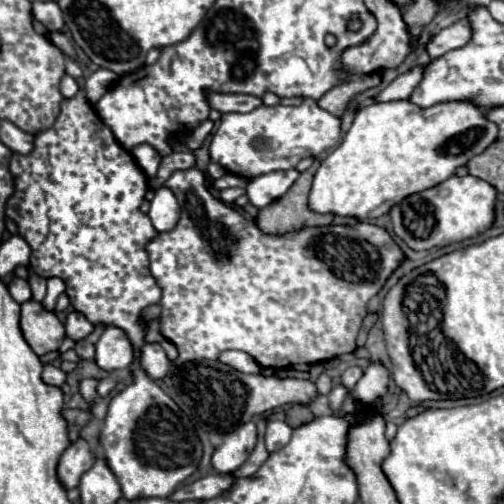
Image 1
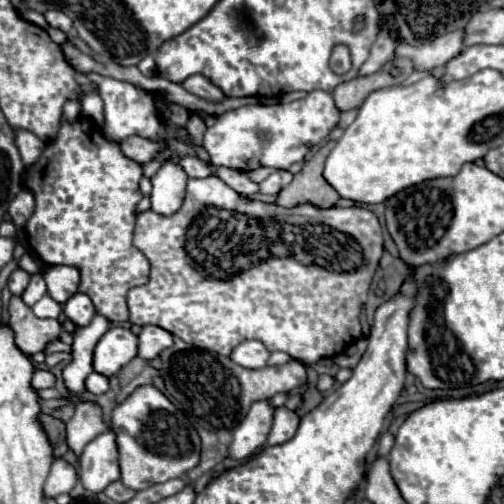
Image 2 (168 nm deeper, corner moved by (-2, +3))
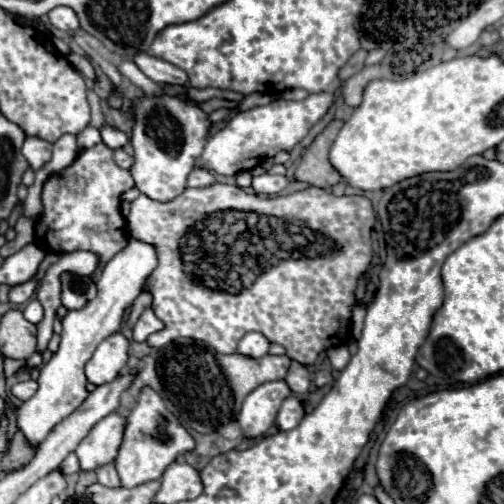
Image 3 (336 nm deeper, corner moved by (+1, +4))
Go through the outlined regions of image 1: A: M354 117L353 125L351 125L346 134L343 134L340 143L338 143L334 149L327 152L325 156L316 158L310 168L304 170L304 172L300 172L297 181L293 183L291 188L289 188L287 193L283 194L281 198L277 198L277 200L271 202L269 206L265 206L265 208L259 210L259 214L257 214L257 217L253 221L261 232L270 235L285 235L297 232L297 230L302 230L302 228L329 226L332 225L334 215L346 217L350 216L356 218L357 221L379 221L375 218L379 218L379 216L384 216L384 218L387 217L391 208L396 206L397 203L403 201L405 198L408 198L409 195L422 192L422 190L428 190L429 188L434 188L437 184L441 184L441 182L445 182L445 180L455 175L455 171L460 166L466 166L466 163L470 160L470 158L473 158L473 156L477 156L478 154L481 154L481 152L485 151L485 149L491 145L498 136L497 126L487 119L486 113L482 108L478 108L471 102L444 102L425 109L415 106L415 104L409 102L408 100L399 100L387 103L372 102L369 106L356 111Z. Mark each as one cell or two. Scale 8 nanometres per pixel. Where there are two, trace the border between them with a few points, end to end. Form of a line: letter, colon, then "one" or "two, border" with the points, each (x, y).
A: two, border (320, 158), (309, 188), (307, 206), (312, 211), (331, 213), (333, 215)

